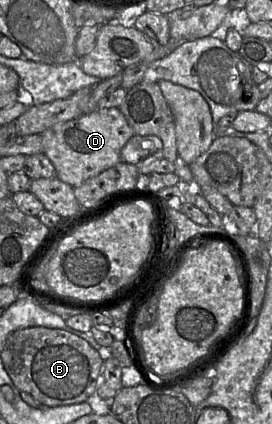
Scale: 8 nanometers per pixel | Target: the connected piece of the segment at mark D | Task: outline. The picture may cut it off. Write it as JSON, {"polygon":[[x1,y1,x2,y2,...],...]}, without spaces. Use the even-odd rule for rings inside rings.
{"polygon":[[117,107,96,109,76,119,56,123,41,133,43,154,53,164,56,177,73,188,118,164,122,148,133,135]]}

